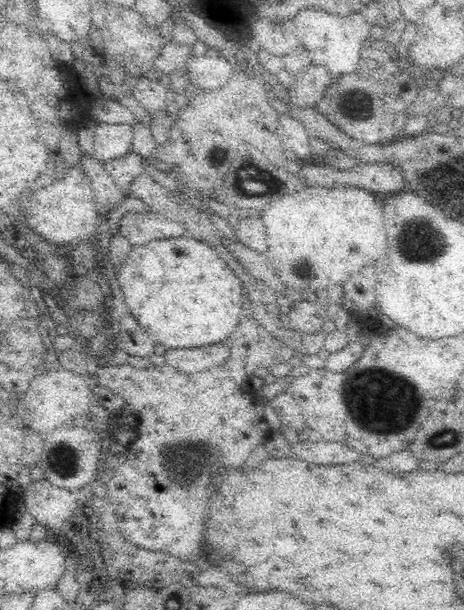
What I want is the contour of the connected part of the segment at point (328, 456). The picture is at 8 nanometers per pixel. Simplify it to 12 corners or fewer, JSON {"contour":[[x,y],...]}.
{"contour":[[339,442],[293,444],[313,464],[345,464],[361,458]]}

